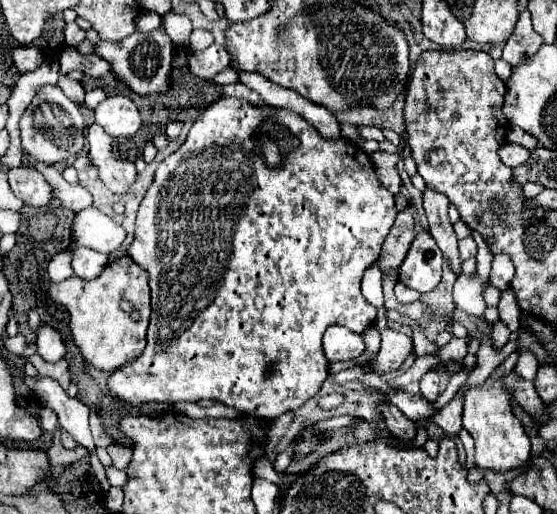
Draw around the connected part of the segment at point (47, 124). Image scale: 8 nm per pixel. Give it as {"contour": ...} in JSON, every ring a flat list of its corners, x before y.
{"contour":[[58,86,38,88,34,100,50,100,50,110,48,106,44,108,42,102,38,102,38,104,32,104,24,112,20,120,20,138,22,138,24,152,28,152,32,158,42,160,46,164,56,164,60,160,78,156,80,150,84,148,84,118,82,118,80,108,70,100,66,102,66,96]]}

